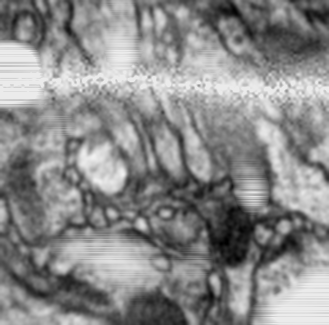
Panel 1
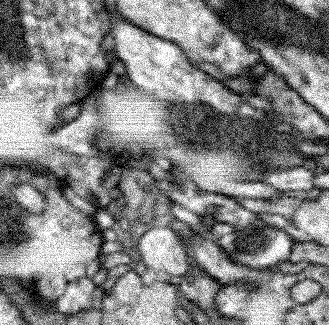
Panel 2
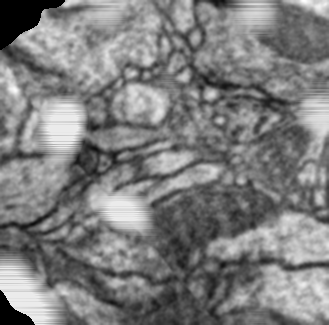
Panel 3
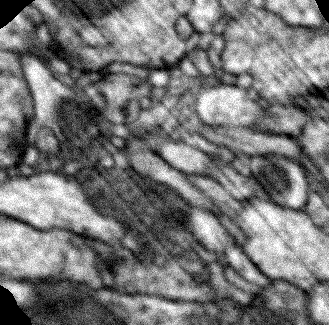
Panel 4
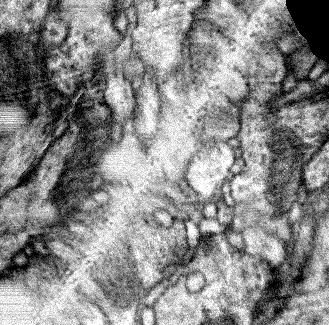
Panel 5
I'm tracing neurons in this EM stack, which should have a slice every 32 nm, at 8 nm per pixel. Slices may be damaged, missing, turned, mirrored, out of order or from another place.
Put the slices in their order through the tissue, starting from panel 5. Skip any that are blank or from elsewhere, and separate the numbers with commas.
5, 1, 3, 4, 2

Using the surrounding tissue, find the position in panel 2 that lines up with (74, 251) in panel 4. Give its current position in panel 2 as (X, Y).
(216, 58)

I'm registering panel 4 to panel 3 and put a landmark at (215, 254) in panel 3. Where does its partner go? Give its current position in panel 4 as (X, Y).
(112, 235)

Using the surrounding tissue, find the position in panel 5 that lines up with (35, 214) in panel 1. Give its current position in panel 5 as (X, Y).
(277, 185)

